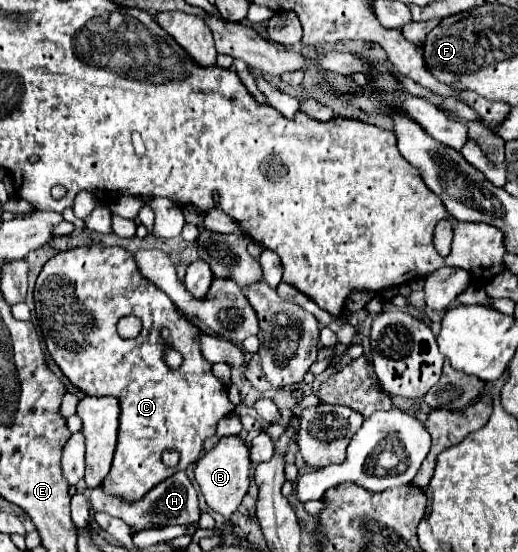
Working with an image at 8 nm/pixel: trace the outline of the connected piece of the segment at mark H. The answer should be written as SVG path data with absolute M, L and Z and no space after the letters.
M183 470L175 472L173 476L169 476L167 480L159 482L151 492L147 492L139 502L133 504L125 504L123 500L117 500L115 496L109 496L105 492L101 492L101 488L95 488L89 496L89 504L93 510L97 512L107 512L115 518L121 518L123 522L127 522L131 528L149 528L149 526L165 526L165 524L189 524L189 522L197 522L199 520L199 506L197 506L197 490L191 484L191 480L187 478L187 474Z

